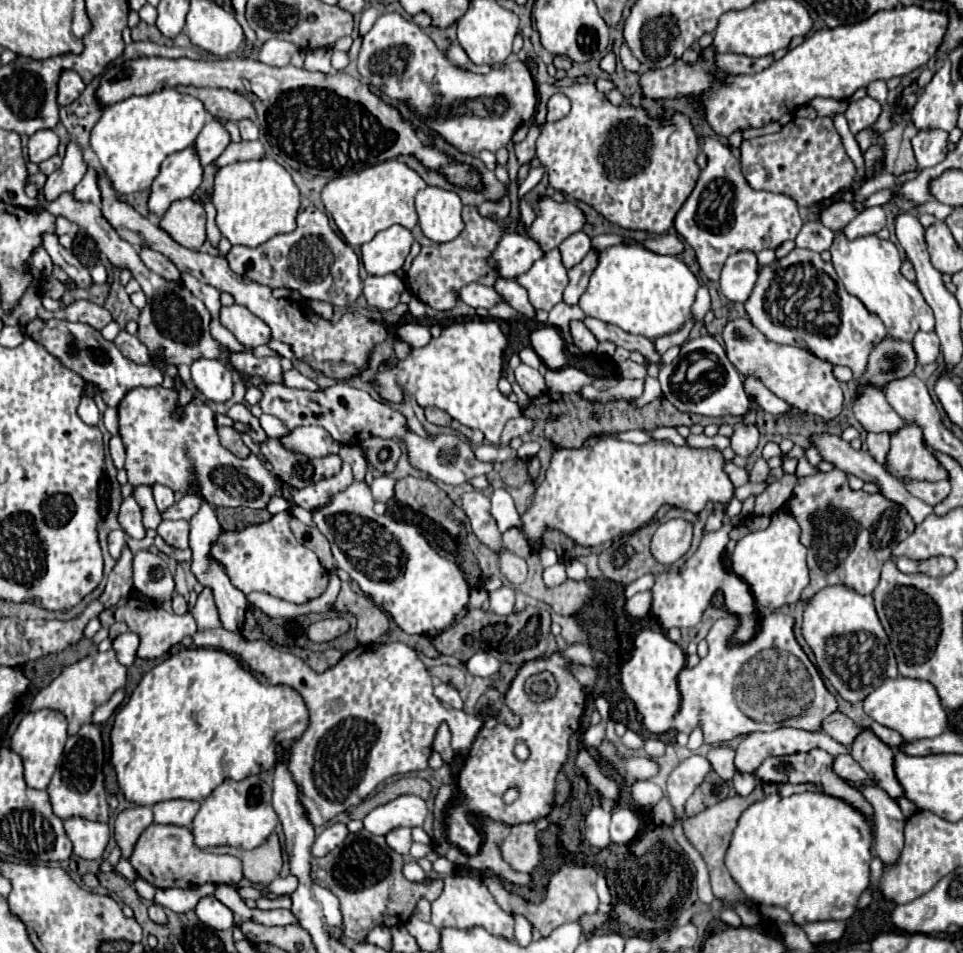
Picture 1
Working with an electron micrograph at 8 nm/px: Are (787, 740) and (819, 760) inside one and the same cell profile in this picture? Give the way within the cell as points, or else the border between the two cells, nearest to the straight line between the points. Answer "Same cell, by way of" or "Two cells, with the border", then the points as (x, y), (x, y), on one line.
Two cells, with the border (755, 774), (764, 760), (774, 756), (789, 756), (810, 752), (814, 748), (821, 748), (835, 757)

